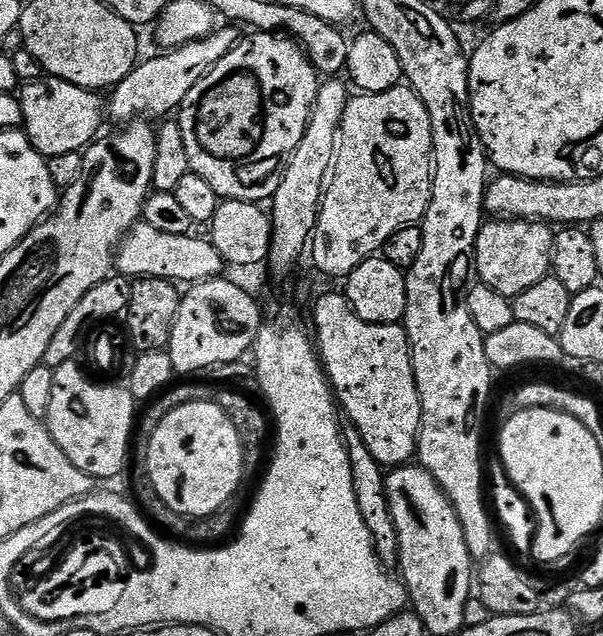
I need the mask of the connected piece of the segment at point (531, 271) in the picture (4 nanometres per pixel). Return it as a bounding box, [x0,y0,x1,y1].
[475,218,553,298]

